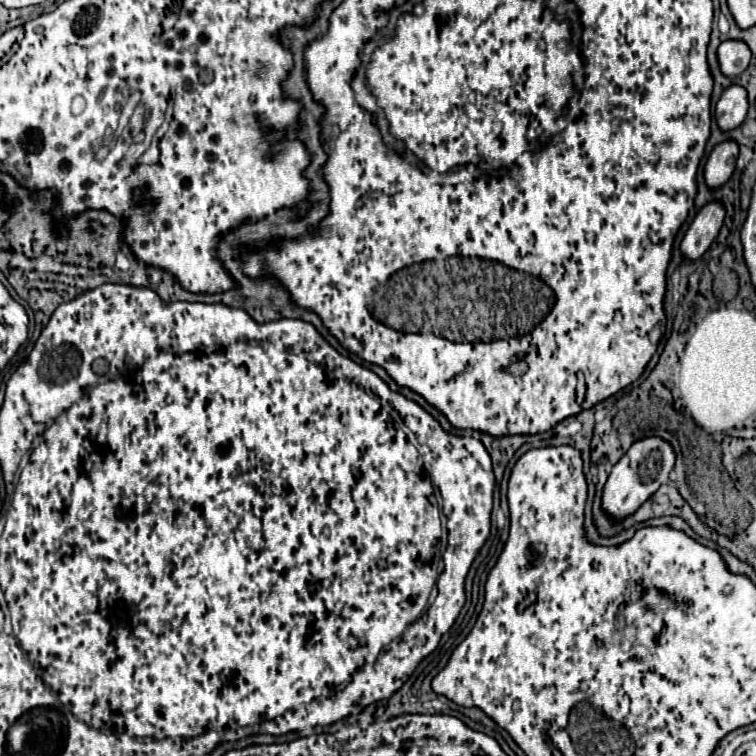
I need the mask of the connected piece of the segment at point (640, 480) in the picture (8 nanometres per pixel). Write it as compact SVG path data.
M647 437L631 445L631 449L615 463L609 473L609 479L603 487L601 509L613 517L615 521L623 521L633 515L663 483L667 483L667 475L673 469L675 453L667 441L659 441L659 437Z

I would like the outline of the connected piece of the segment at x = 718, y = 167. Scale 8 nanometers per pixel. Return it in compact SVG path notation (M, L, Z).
M723 141L711 151L703 167L703 177L709 189L719 189L729 181L735 169L737 155L739 155L739 147L735 141Z

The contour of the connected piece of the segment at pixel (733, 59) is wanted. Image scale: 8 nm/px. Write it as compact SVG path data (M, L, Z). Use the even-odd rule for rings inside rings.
M725 41L717 49L717 61L725 77L737 77L749 67L751 51L741 41Z

